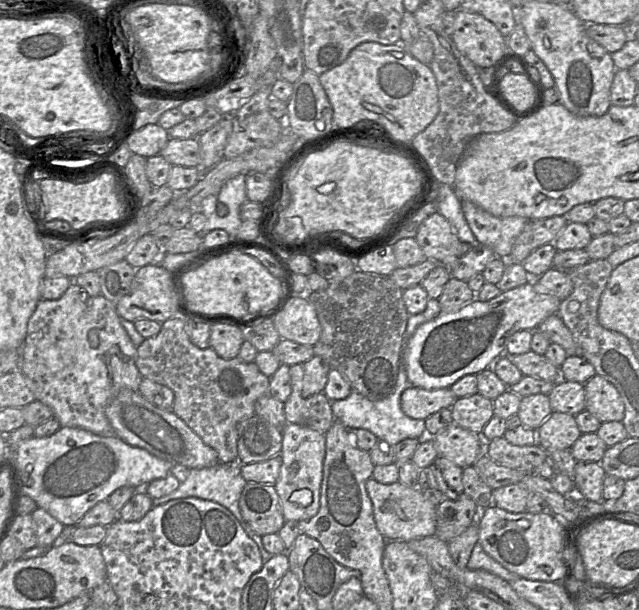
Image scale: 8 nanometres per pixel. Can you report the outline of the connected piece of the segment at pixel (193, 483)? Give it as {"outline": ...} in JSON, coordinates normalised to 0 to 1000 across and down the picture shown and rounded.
{"outline":[[[341,759],[330,766],[299,769],[296,772],[296,779],[293,780],[291,787],[282,792],[279,802],[275,802],[274,805],[268,807],[263,811],[239,818],[238,826],[239,831],[243,831],[258,826],[268,820],[291,816],[291,815],[305,815],[343,825],[344,828],[355,833],[369,848],[369,851],[374,854],[376,861],[379,862],[385,875],[390,879],[390,882],[393,882],[402,892],[413,925],[427,910],[423,908],[419,903],[416,903],[416,900],[413,898],[408,882],[410,879],[401,875],[385,857],[385,854],[379,848],[374,831],[374,820],[377,815],[377,808],[385,793],[387,789],[379,782],[376,775],[374,761]]]}

